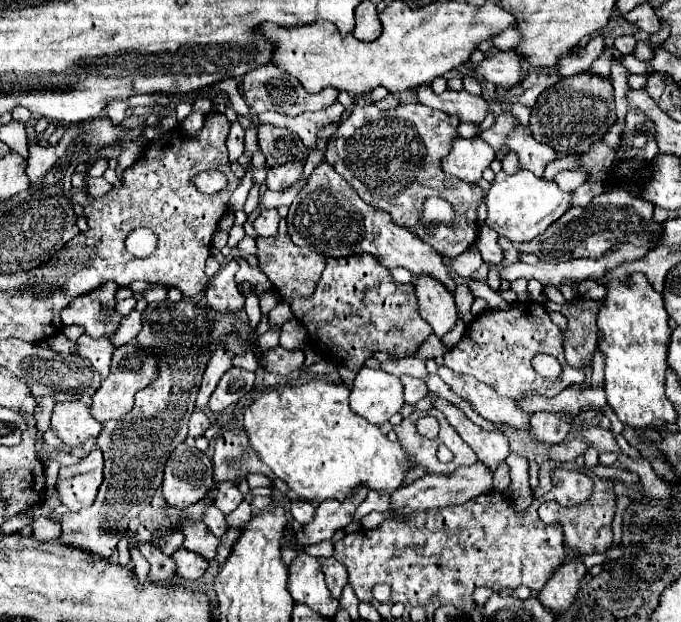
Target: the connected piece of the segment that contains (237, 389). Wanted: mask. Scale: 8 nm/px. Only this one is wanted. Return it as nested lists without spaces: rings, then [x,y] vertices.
[[[232,367],[228,373],[224,373],[218,387],[214,389],[208,403],[210,411],[220,413],[230,405],[238,403],[252,389],[252,385],[254,385],[254,373],[244,371],[240,367]]]

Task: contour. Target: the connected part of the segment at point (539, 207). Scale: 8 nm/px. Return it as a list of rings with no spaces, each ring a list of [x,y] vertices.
[[[520,169],[514,175],[500,171],[492,181],[486,199],[488,199],[486,225],[492,227],[498,235],[508,237],[512,243],[532,241],[536,235],[544,233],[556,219],[560,219],[570,209],[570,193],[560,191],[554,181],[536,177],[528,169]]]

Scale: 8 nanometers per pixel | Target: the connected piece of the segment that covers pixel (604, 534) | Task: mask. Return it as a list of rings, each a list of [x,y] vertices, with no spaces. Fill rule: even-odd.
[[[594,479],[594,493],[590,501],[576,505],[576,507],[562,507],[555,502],[544,502],[538,509],[541,521],[548,525],[560,525],[564,531],[564,545],[574,555],[586,555],[586,553],[606,553],[612,545],[612,517],[616,509],[616,493],[612,489],[612,481]]]

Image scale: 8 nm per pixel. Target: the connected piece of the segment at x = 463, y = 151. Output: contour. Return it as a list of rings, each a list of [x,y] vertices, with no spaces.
[[[480,137],[454,141],[450,153],[442,157],[442,171],[456,179],[478,183],[482,179],[482,171],[494,161],[494,149],[482,141]]]

